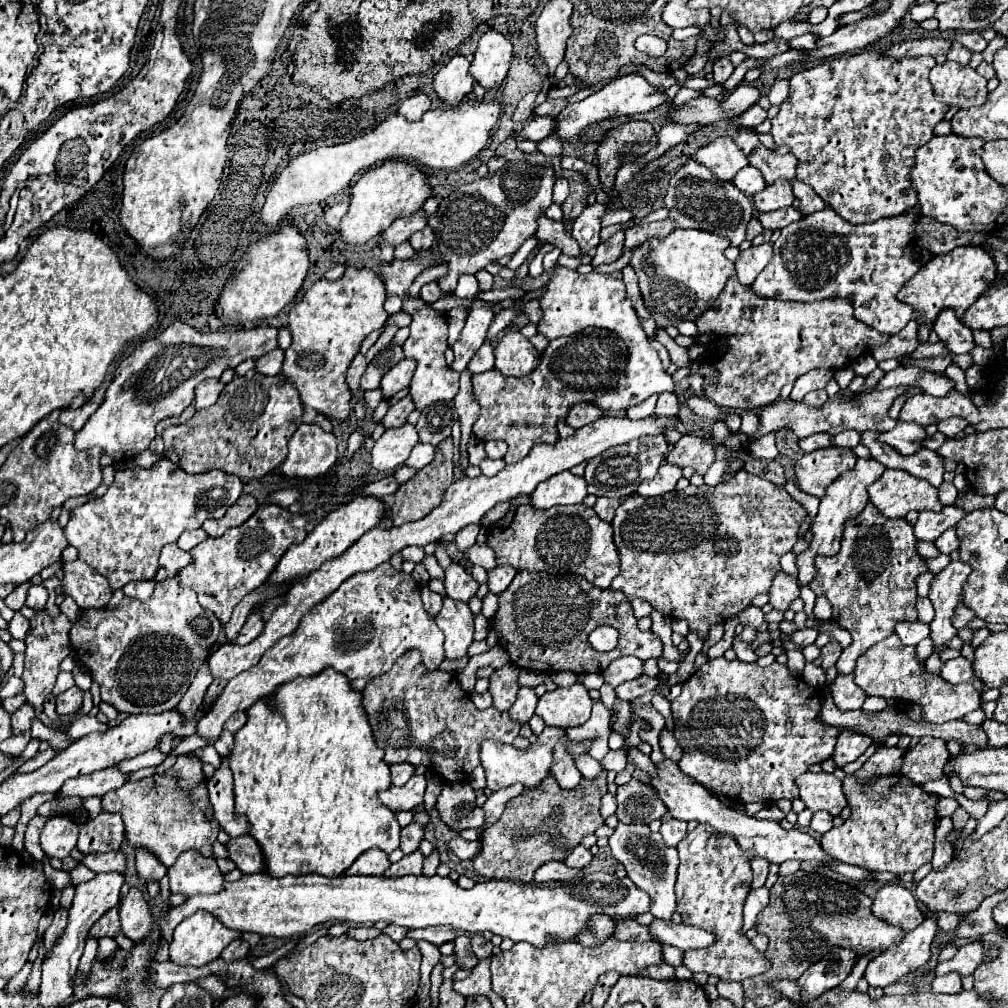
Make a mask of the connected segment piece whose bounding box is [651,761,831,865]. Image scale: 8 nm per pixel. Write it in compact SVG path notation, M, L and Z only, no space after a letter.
M665 761L663 765L657 767L657 775L651 777L651 785L657 789L659 799L667 805L669 813L675 819L681 821L697 821L703 825L711 825L717 833L721 835L731 835L735 837L735 841L739 843L739 847L743 847L745 851L751 851L759 857L765 857L769 863L783 863L787 859L799 859L799 861L831 861L829 855L825 855L825 851L821 849L819 841L799 829L789 829L785 831L781 825L777 825L775 821L761 821L755 817L747 817L731 807L725 807L717 797L713 797L705 787L701 787L699 783L693 783L687 775L681 773L681 769L677 767L677 763L673 761Z

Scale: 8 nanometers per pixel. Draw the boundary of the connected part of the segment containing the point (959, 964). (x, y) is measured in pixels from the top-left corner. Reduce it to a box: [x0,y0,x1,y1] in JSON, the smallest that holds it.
[935,941,985,975]

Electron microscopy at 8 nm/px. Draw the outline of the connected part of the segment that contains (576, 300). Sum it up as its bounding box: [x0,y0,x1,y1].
[539,267,675,411]

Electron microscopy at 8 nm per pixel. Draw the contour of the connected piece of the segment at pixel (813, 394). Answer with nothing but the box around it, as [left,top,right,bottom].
[803,389,827,407]

